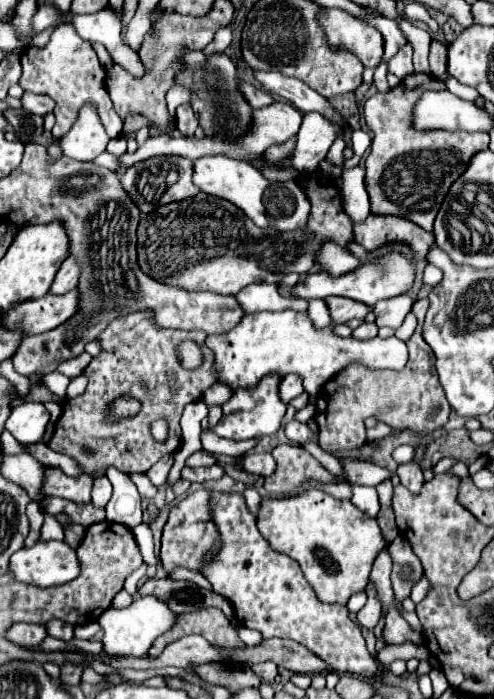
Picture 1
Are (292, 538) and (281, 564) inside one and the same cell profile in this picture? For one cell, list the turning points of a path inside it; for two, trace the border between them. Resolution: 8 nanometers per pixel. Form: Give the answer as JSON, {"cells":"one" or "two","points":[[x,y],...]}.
{"cells":"two","points":[[258,519],[257,527],[261,535],[270,543],[274,550],[289,555],[289,557],[292,557],[299,563],[305,579],[313,586],[313,589]]}

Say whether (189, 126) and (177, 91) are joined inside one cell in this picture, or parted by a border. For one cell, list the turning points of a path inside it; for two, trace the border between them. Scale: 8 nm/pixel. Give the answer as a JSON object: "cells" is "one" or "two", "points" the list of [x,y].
{"cells":"two","points":[[172,120],[175,118],[176,109],[179,106],[185,103],[190,103]]}

